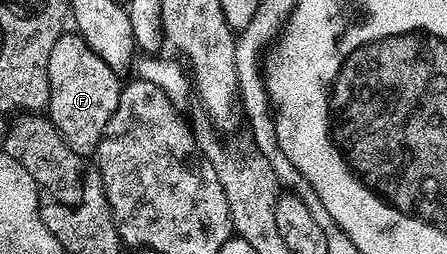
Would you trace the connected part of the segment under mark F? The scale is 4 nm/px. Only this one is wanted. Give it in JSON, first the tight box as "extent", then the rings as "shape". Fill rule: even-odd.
{"extent":[47,31,123,158],"shape":[[[66,31],[51,47],[51,59],[47,63],[49,72],[49,104],[47,117],[61,133],[69,147],[78,155],[92,158],[99,147],[99,139],[103,139],[103,131],[107,131],[107,123],[111,123],[111,115],[115,115],[115,107],[119,107],[119,95],[123,81],[119,74],[87,43],[76,31]]]}

